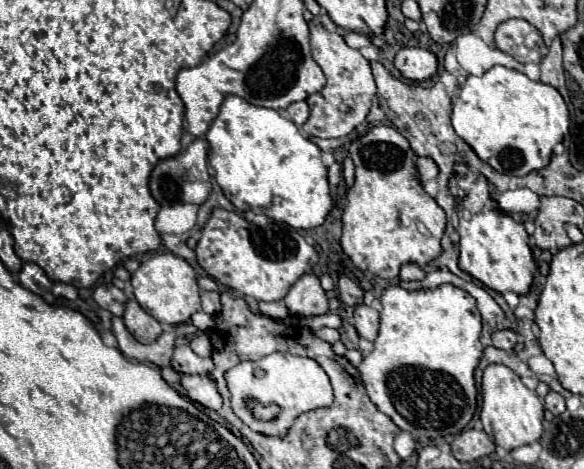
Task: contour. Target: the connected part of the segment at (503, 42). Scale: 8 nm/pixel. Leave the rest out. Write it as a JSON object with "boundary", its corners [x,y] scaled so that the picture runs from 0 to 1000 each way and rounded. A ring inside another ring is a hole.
{"boundary":[[[870,41],[856,49],[846,83],[856,109],[884,122],[890,134],[921,134],[928,126],[928,83],[921,75],[921,62],[897,41]],[[911,70],[918,70],[918,87],[911,83]]]}

